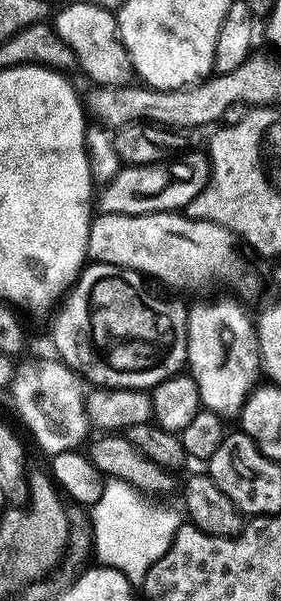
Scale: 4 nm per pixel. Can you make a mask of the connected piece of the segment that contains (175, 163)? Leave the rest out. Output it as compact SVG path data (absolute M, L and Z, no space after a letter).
M191 152L181 159L171 159L156 165L126 165L111 181L105 182L96 193L98 213L116 215L148 215L185 210L188 203L204 191L210 178L210 163L205 152Z

